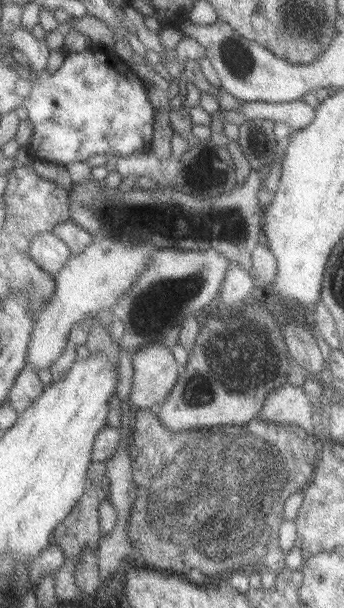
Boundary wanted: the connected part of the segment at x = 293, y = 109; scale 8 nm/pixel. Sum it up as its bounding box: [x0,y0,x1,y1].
[217,90,314,134]

